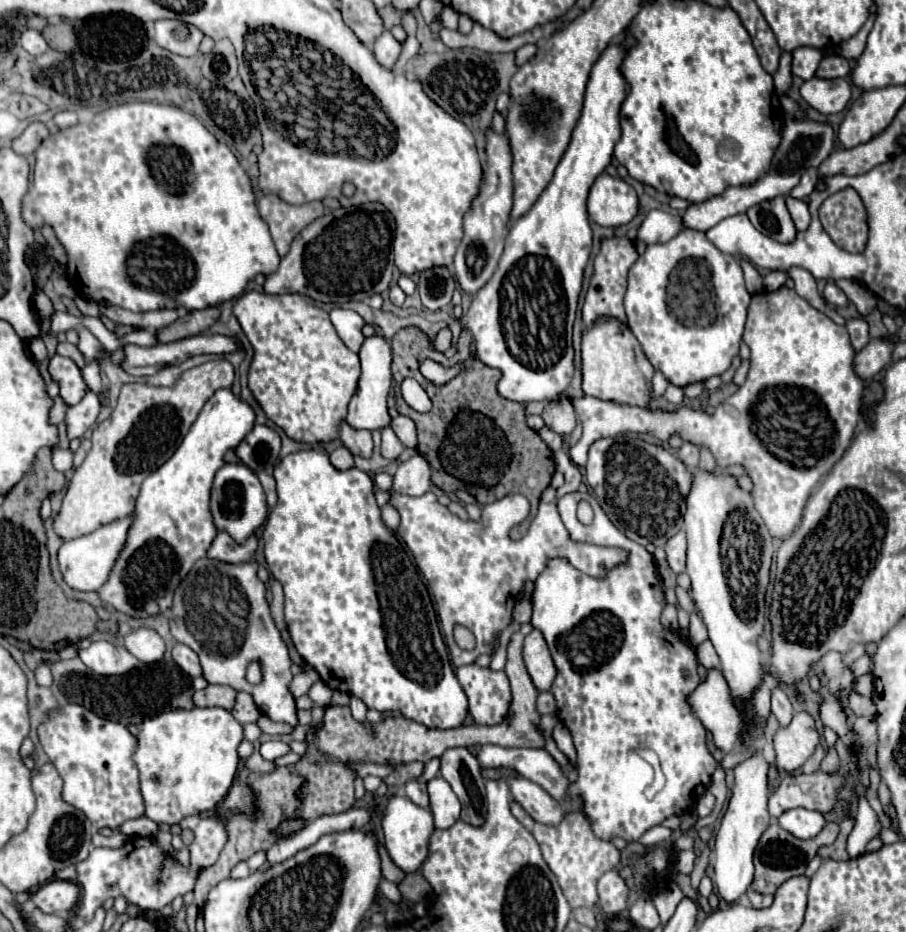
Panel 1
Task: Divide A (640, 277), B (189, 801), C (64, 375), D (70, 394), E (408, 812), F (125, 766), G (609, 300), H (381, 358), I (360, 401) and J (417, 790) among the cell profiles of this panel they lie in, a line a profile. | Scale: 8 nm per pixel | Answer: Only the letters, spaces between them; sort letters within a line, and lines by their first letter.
A
B
C D
E
F
G
H I
J

